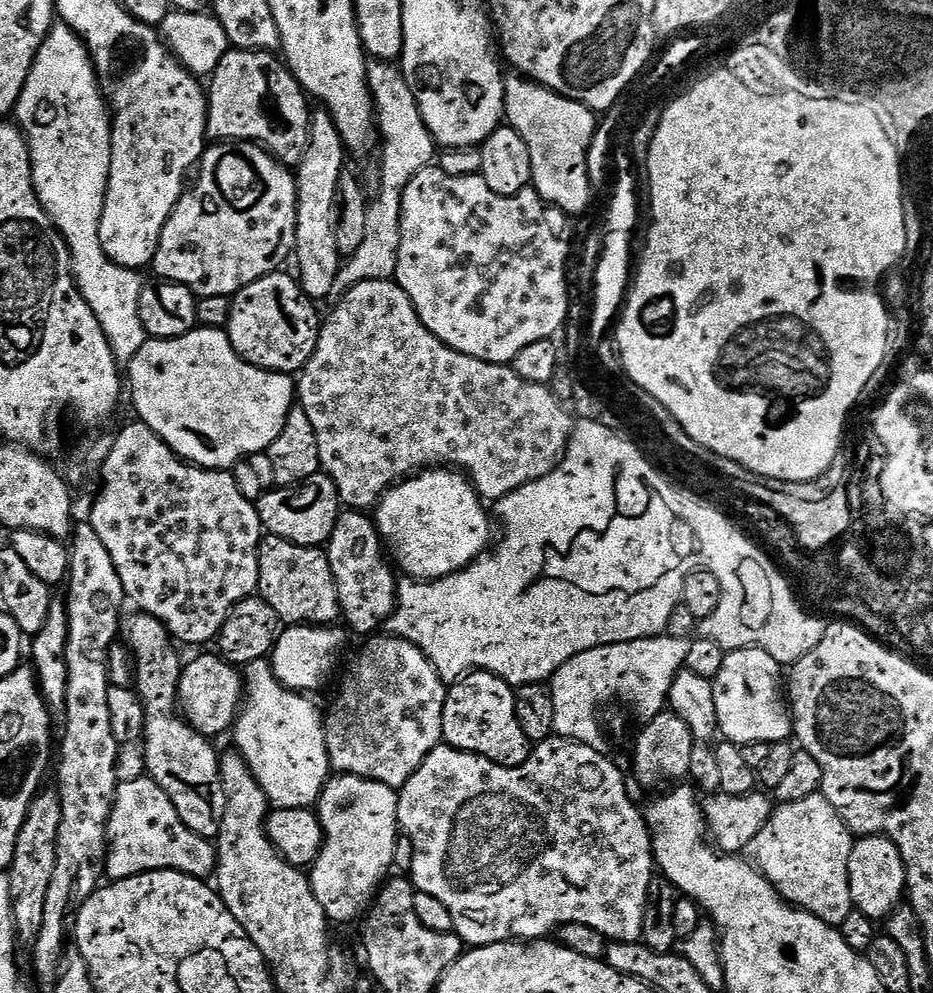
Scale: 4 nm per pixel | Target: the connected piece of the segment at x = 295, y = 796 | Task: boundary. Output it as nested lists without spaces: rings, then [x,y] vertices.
[[[267,659],[256,660],[242,672],[246,699],[234,725],[236,744],[248,762],[269,805],[276,808],[312,808],[330,779],[324,733],[325,713],[305,693],[292,692],[274,674]]]

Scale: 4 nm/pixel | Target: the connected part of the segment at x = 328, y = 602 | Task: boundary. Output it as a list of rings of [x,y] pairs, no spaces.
[[[265,535],[260,541],[258,574],[258,594],[270,606],[274,606],[274,614],[278,614],[285,625],[332,626],[341,619],[338,590],[327,551],[323,547],[307,548],[277,536]]]

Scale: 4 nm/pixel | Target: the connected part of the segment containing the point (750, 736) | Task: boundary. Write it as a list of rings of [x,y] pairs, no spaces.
[[[737,648],[729,651],[727,655],[725,655],[724,661],[722,662],[722,670],[718,670],[715,680],[712,681],[712,685],[714,686],[714,706],[718,706],[718,722],[720,723],[719,735],[723,737],[725,741],[741,746],[753,744],[754,742],[773,745],[783,744],[793,735],[794,725],[792,723],[789,705],[786,703],[786,692],[782,687],[782,676],[780,680],[780,672],[782,672],[782,665],[780,665],[769,652],[761,648]]]

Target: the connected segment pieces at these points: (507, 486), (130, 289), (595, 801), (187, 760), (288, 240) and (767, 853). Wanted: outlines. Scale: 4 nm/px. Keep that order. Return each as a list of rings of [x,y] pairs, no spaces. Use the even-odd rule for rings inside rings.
[[[395,279],[371,280],[358,282],[345,294],[335,301],[336,309],[321,323],[320,337],[316,349],[308,364],[298,376],[298,404],[306,410],[306,418],[314,425],[314,434],[318,434],[318,454],[323,475],[330,477],[340,495],[340,503],[348,510],[372,510],[380,503],[381,496],[389,488],[401,480],[419,473],[421,470],[431,470],[447,466],[459,470],[472,481],[472,487],[485,501],[501,500],[506,494],[518,490],[523,484],[534,482],[551,472],[556,461],[564,454],[568,441],[572,438],[574,419],[567,412],[565,405],[553,394],[551,387],[546,384],[535,384],[518,378],[518,374],[507,364],[491,364],[478,358],[470,358],[450,346],[446,346],[418,318],[414,306],[407,294],[400,289]]]
[[[57,23],[42,42],[34,58],[34,66],[26,78],[20,102],[14,109],[14,116],[17,116],[15,119],[28,141],[36,197],[52,220],[52,225],[64,237],[68,252],[72,255],[72,276],[76,280],[78,290],[82,298],[86,298],[90,310],[94,310],[94,318],[98,318],[110,342],[116,363],[121,366],[131,365],[132,357],[138,354],[138,350],[142,350],[146,339],[140,317],[140,295],[145,281],[140,280],[141,273],[137,269],[118,266],[106,254],[106,250],[102,250],[98,226],[104,213],[104,199],[110,174],[112,116],[110,105],[100,90],[100,82],[96,78],[96,69],[92,67],[88,48],[67,24]]]
[[[549,738],[541,740],[533,747],[532,755],[525,764],[507,768],[490,762],[473,752],[463,752],[457,748],[441,746],[414,770],[414,774],[398,795],[399,831],[410,838],[414,846],[414,858],[410,869],[410,879],[417,892],[430,894],[438,898],[446,910],[450,910],[452,927],[457,936],[468,946],[486,944],[503,944],[505,942],[536,942],[557,931],[565,924],[590,926],[598,930],[612,942],[636,942],[643,937],[642,922],[646,910],[646,894],[654,875],[654,853],[652,851],[652,834],[648,831],[645,813],[636,809],[634,801],[628,797],[628,788],[624,785],[624,776],[612,760],[604,757],[605,753],[589,744],[580,744],[576,740]]]
[[[135,614],[127,617],[126,636],[137,660],[134,691],[144,704],[144,760],[148,763],[147,775],[170,794],[170,802],[178,810],[182,822],[200,836],[216,838],[226,814],[226,794],[220,777],[220,756],[212,749],[213,741],[192,729],[184,719],[179,707],[180,674],[182,659],[176,653],[177,645],[162,622],[153,616]],[[176,647],[176,648],[175,648]]]
[[[232,148],[232,156],[230,158],[220,158],[220,152],[212,152],[210,156],[202,157],[202,176],[194,180],[191,187],[185,191],[181,196],[180,201],[176,203],[176,209],[170,214],[170,218],[166,222],[166,226],[162,230],[162,238],[158,242],[158,250],[156,256],[152,259],[150,268],[151,271],[156,271],[155,275],[162,280],[169,280],[170,282],[178,282],[182,286],[189,288],[191,292],[196,293],[197,297],[202,296],[226,296],[233,297],[237,292],[243,290],[246,286],[250,286],[250,282],[254,282],[258,278],[263,276],[269,276],[272,272],[277,271],[281,267],[280,264],[284,259],[293,255],[296,247],[296,177],[285,165],[281,164],[271,152],[267,152],[264,156],[258,156],[256,154],[250,154],[242,148]],[[228,184],[254,184],[254,186],[260,186],[264,188],[264,184],[268,184],[268,196],[264,196],[264,200],[260,200],[260,204],[248,204],[248,196],[252,196],[252,186],[250,186],[250,192],[241,191],[240,188],[234,190],[234,194],[228,194]]]
[[[817,794],[802,798],[802,802],[779,805],[746,852],[789,904],[822,922],[839,926],[846,922],[846,914],[854,911],[848,873],[853,843],[854,834],[838,810],[824,795]]]

